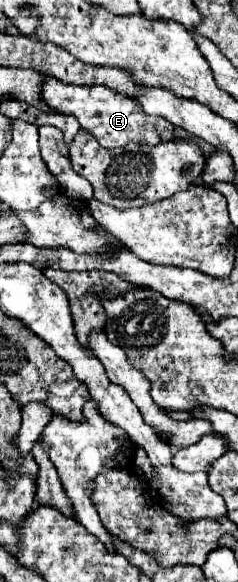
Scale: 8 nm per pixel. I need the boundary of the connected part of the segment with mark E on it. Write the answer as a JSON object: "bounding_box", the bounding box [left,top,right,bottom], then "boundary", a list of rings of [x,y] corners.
{"bounding_box":[40,77,174,149],"boundary":[[[44,77],[40,99],[54,111],[62,115],[72,115],[78,119],[80,127],[94,135],[98,143],[106,149],[112,147],[124,147],[128,143],[146,143],[146,145],[158,145],[164,141],[170,141],[174,137],[174,127],[164,117],[146,115],[142,107],[130,99],[124,97],[108,87],[80,87],[80,85],[66,85],[62,81],[56,81],[54,77]]]}

